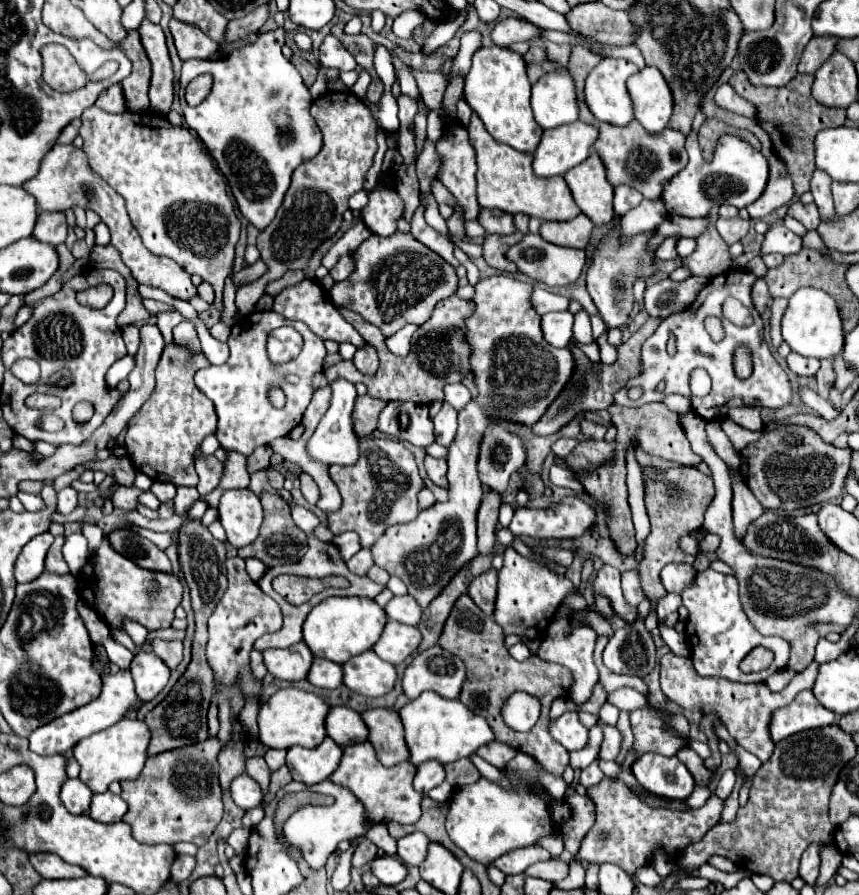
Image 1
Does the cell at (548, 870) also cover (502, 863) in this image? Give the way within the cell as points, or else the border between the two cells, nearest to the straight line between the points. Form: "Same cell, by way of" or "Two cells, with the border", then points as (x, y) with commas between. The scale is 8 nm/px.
Two cells, with the border (525, 874), (525, 870), (528, 867), (530, 867), (530, 865), (540, 862), (541, 860), (545, 861), (551, 859), (551, 857)

